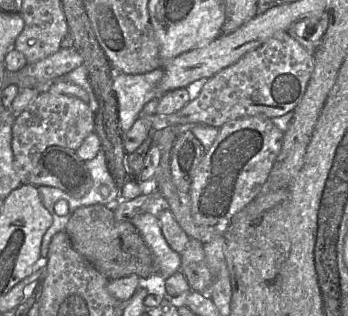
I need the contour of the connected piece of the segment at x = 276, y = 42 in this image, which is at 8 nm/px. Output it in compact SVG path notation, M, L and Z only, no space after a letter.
M279 32L260 47L247 53L235 64L206 79L199 94L181 110L169 115L141 114L139 117L146 120L153 131L162 130L169 126L209 125L220 128L228 121L255 115L264 115L268 118L280 117L288 112L293 112L300 103L314 67L313 53L309 52L287 32Z

